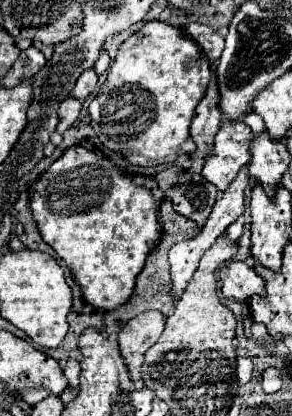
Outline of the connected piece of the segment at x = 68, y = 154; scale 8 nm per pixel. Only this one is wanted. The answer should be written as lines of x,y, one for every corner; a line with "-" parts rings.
81,145
69,147
35,183
31,211
39,233
69,267
75,283
81,287
83,299
101,311
111,311
123,305
135,287
135,277
145,265
147,255
159,243
159,217
153,193
147,187
135,185
107,157
87,151

